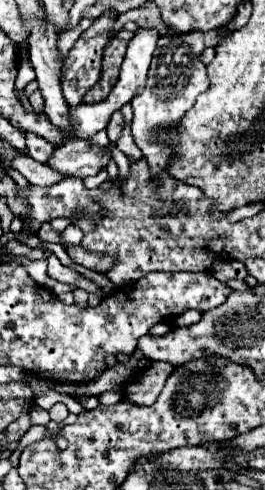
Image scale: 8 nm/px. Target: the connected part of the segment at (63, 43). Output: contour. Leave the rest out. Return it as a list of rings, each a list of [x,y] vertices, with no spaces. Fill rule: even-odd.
[[[84,19],[80,21],[80,25],[76,25],[76,29],[68,29],[66,33],[60,33],[60,39],[58,39],[58,49],[62,53],[62,57],[68,55],[68,51],[72,49],[72,45],[76,43],[76,39],[94,23],[94,19]]]

